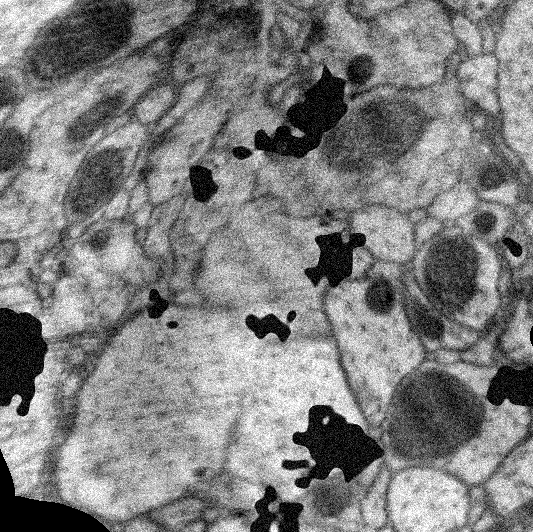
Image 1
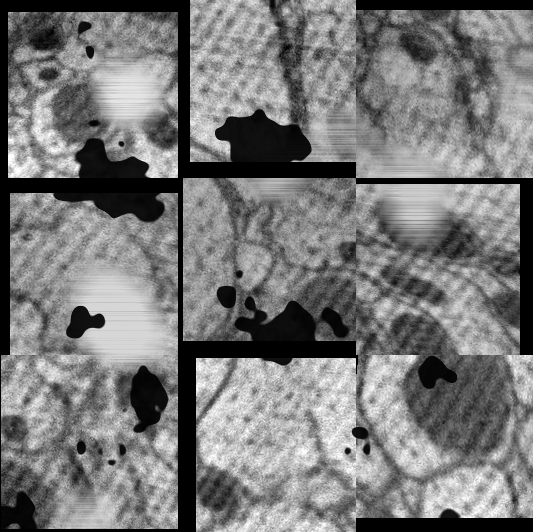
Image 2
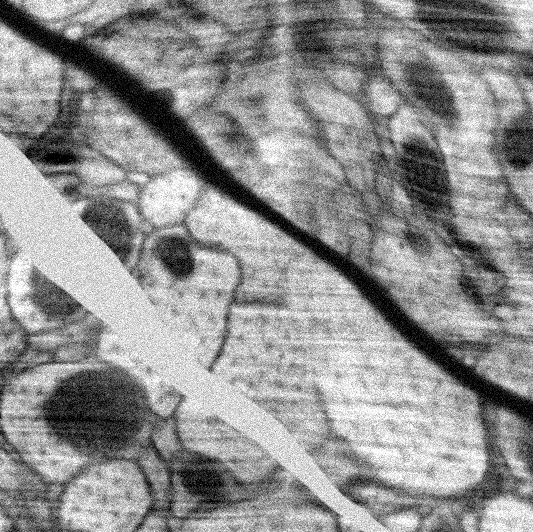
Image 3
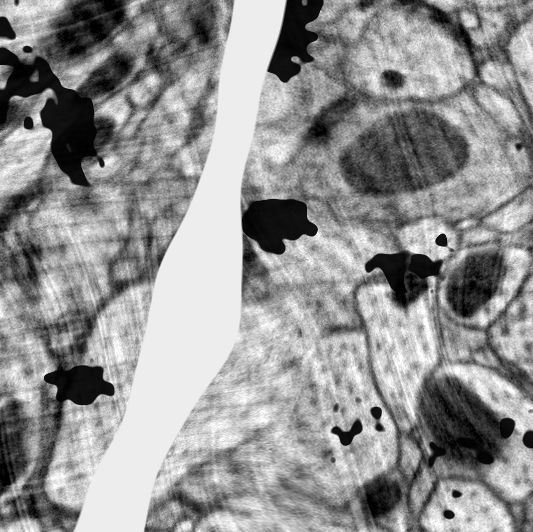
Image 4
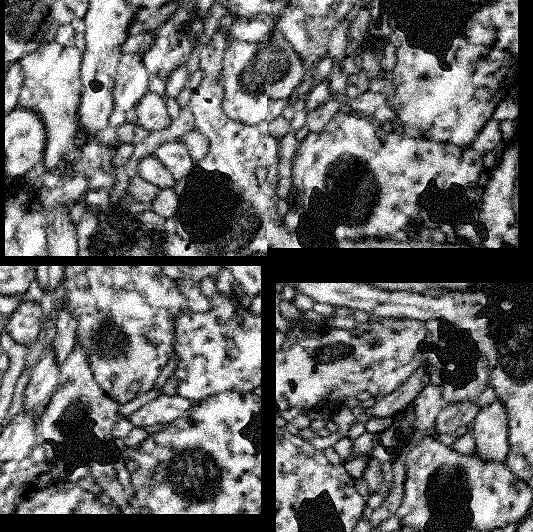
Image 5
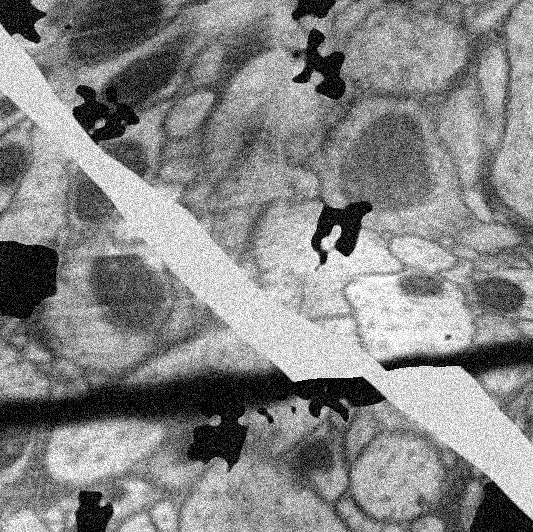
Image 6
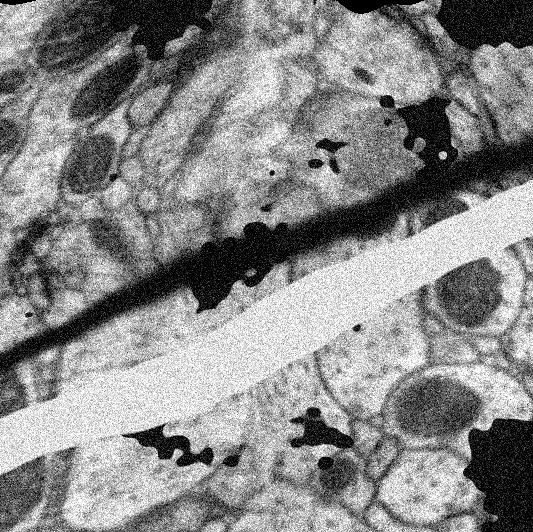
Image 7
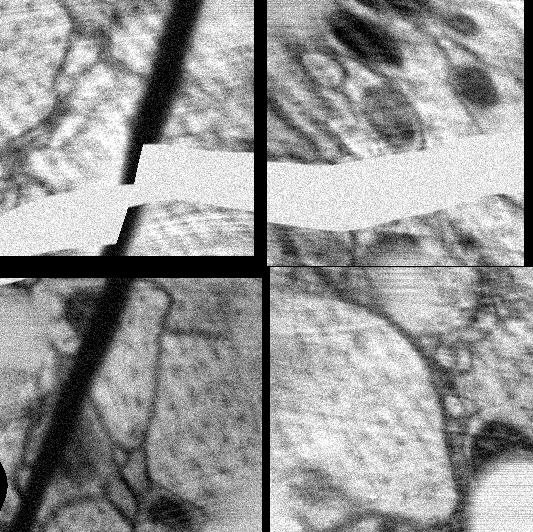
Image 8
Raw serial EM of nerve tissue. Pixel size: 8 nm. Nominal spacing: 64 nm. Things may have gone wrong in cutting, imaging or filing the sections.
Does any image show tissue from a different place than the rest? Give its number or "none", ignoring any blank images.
5

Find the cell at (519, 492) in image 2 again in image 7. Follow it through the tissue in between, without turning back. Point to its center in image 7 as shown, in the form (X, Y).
(387, 450)

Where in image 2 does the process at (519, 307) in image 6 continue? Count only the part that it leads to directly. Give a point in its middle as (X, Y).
(77, 116)

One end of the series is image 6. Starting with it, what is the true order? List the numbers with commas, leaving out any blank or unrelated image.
6, 8, 7, 4, 3, 2, 1

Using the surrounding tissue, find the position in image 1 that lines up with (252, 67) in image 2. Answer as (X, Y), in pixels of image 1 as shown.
(104, 431)

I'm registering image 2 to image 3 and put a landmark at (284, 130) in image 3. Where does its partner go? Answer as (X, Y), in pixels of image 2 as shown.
(112, 485)

